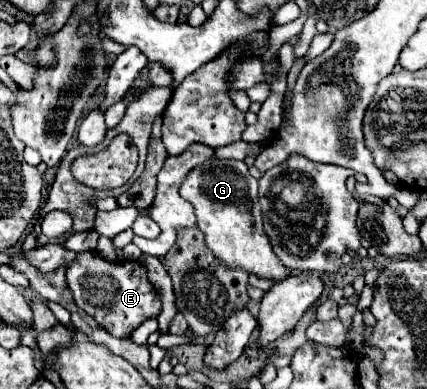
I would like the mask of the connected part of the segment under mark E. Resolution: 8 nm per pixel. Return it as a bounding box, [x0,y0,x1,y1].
[66,252,162,338]

